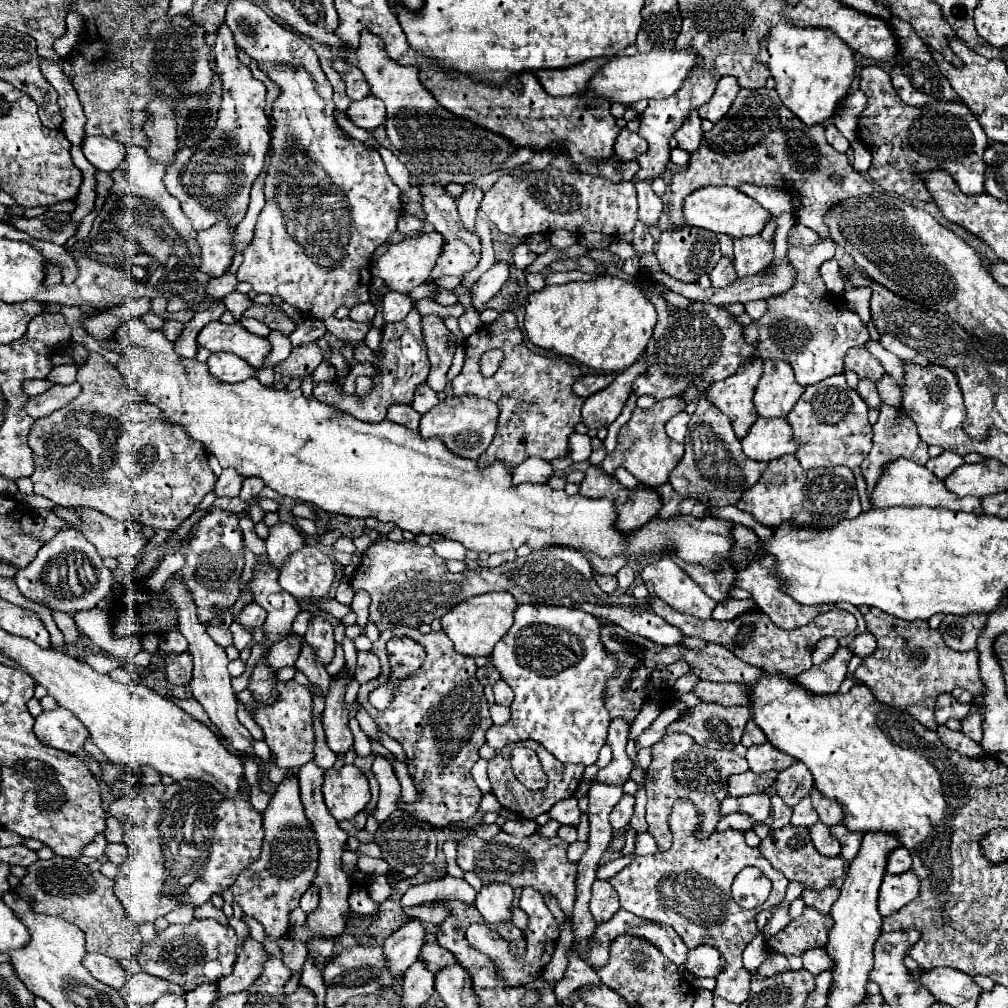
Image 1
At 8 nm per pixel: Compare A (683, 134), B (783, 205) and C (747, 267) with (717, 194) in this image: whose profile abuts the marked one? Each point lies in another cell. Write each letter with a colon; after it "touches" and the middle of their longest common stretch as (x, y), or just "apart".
A: apart
B: touches (756, 202)
C: touches (747, 236)

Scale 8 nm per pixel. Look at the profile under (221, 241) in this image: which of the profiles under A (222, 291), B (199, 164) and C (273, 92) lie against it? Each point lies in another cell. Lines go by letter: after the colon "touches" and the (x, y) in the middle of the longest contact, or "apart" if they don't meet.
A: touches (219, 276)
B: touches (218, 221)
C: apart

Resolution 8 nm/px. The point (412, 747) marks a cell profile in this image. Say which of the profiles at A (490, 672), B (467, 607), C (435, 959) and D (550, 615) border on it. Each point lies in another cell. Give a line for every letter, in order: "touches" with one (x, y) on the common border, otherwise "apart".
A: touches (477, 678)
B: touches (453, 645)
C: apart
D: touches (485, 733)

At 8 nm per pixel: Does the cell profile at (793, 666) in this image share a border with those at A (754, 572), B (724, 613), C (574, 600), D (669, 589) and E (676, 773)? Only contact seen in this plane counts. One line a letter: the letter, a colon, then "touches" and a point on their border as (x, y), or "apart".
A: touches (795, 628)
B: touches (737, 616)
C: touches (663, 618)
D: touches (665, 602)
E: apart

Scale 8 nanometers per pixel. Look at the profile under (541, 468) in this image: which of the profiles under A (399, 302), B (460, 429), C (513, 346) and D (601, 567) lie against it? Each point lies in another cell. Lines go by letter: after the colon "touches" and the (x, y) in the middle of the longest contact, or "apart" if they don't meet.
A: apart
B: apart
C: touches (529, 458)
D: apart

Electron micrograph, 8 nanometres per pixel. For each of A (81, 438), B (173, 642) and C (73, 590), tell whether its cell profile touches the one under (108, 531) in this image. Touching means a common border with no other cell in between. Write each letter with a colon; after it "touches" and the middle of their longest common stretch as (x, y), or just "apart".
A: touches (105, 514)
B: apart
C: touches (91, 543)

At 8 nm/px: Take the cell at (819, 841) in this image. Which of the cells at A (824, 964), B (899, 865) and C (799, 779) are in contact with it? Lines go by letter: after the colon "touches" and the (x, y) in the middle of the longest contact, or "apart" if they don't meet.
A: apart
B: apart
C: apart

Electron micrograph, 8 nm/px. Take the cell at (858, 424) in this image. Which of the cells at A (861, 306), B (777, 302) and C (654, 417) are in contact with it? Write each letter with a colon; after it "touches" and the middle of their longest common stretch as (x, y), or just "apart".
A: apart
B: touches (824, 379)
C: apart

